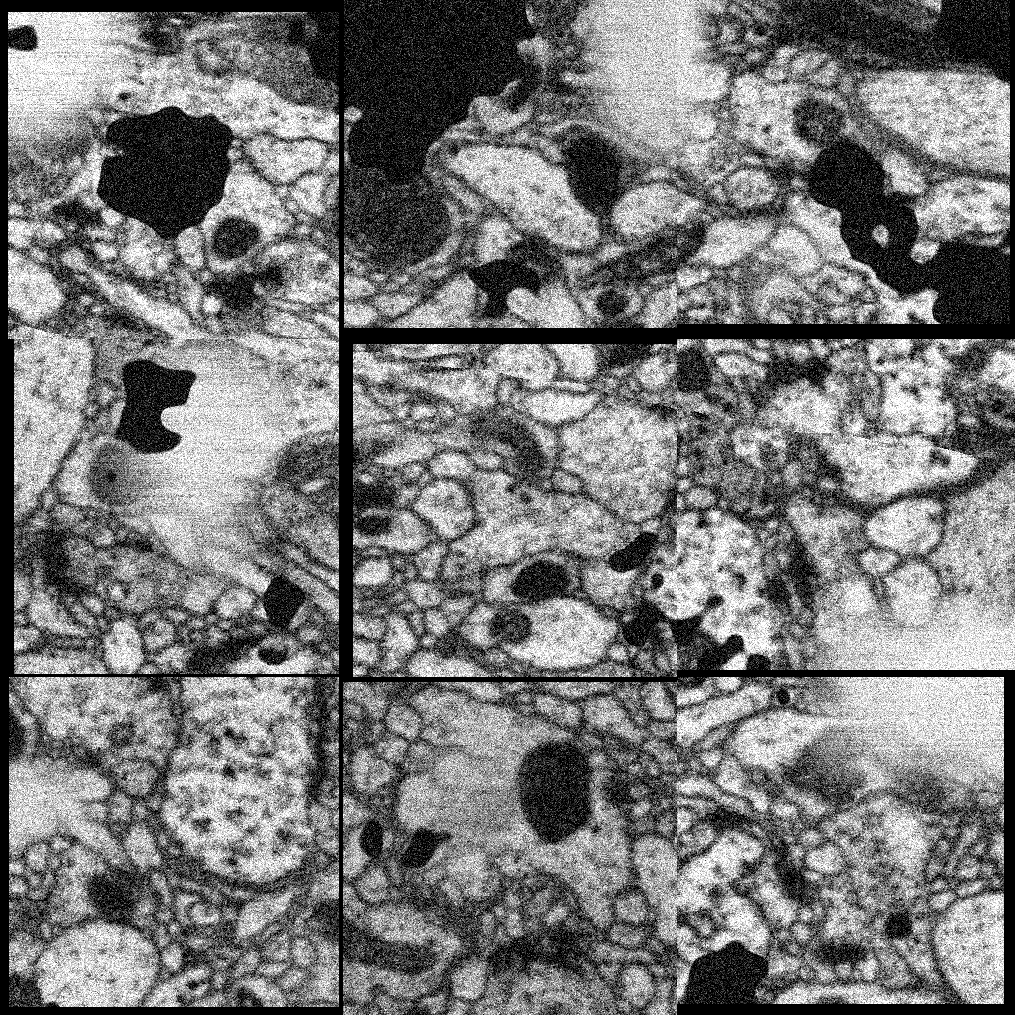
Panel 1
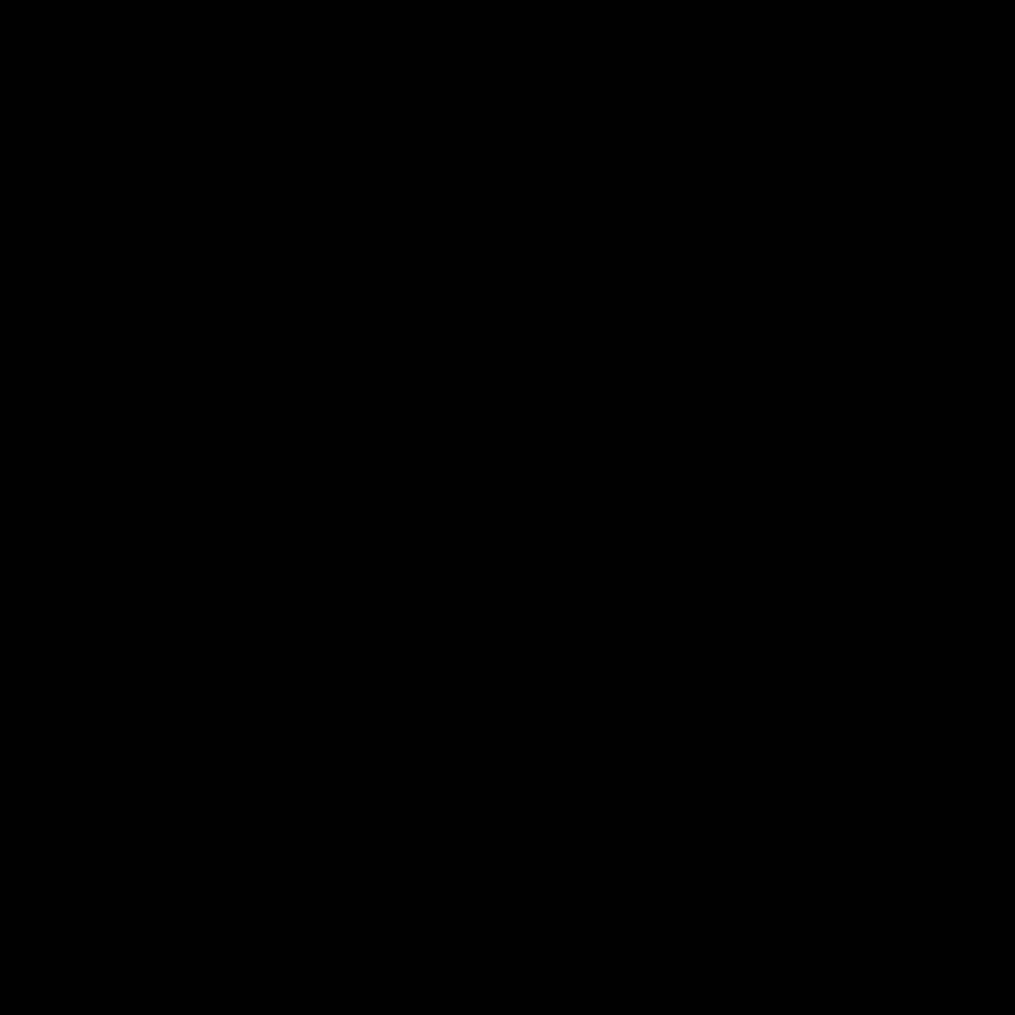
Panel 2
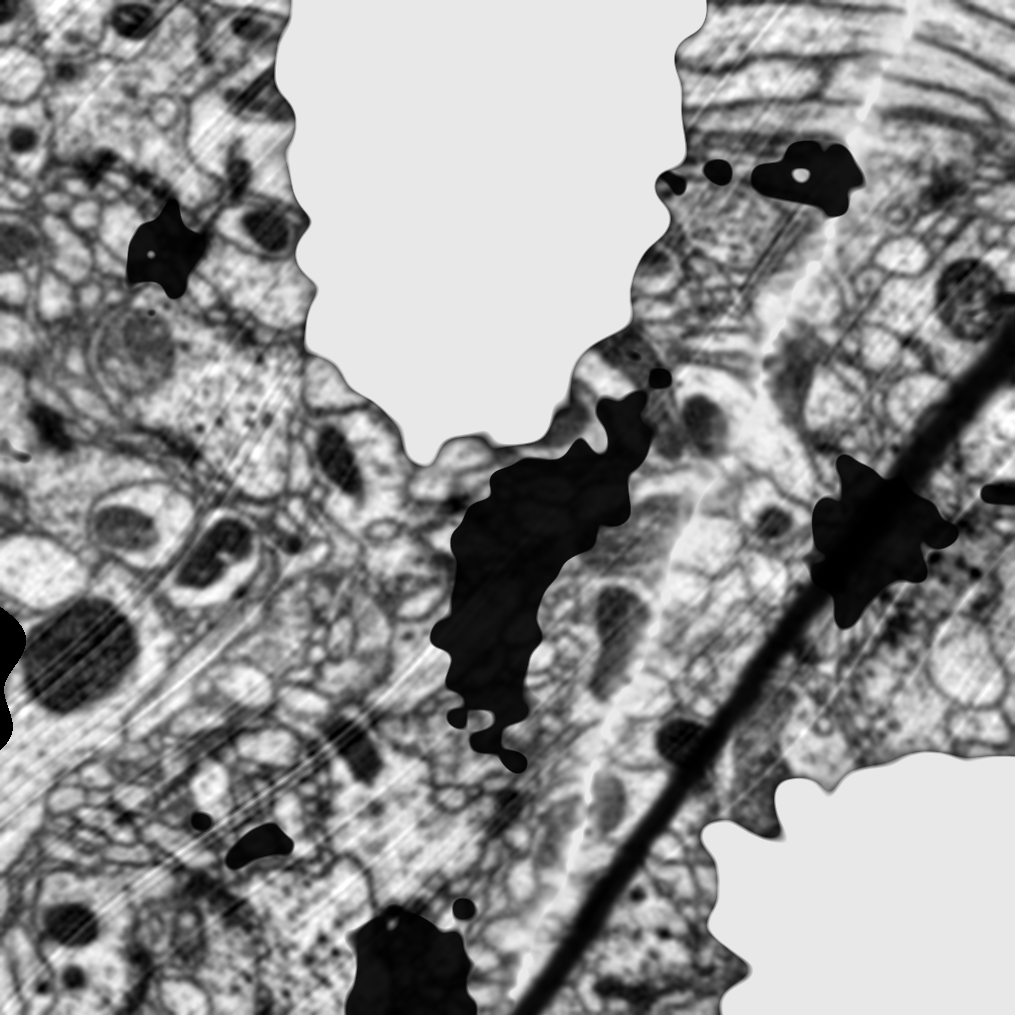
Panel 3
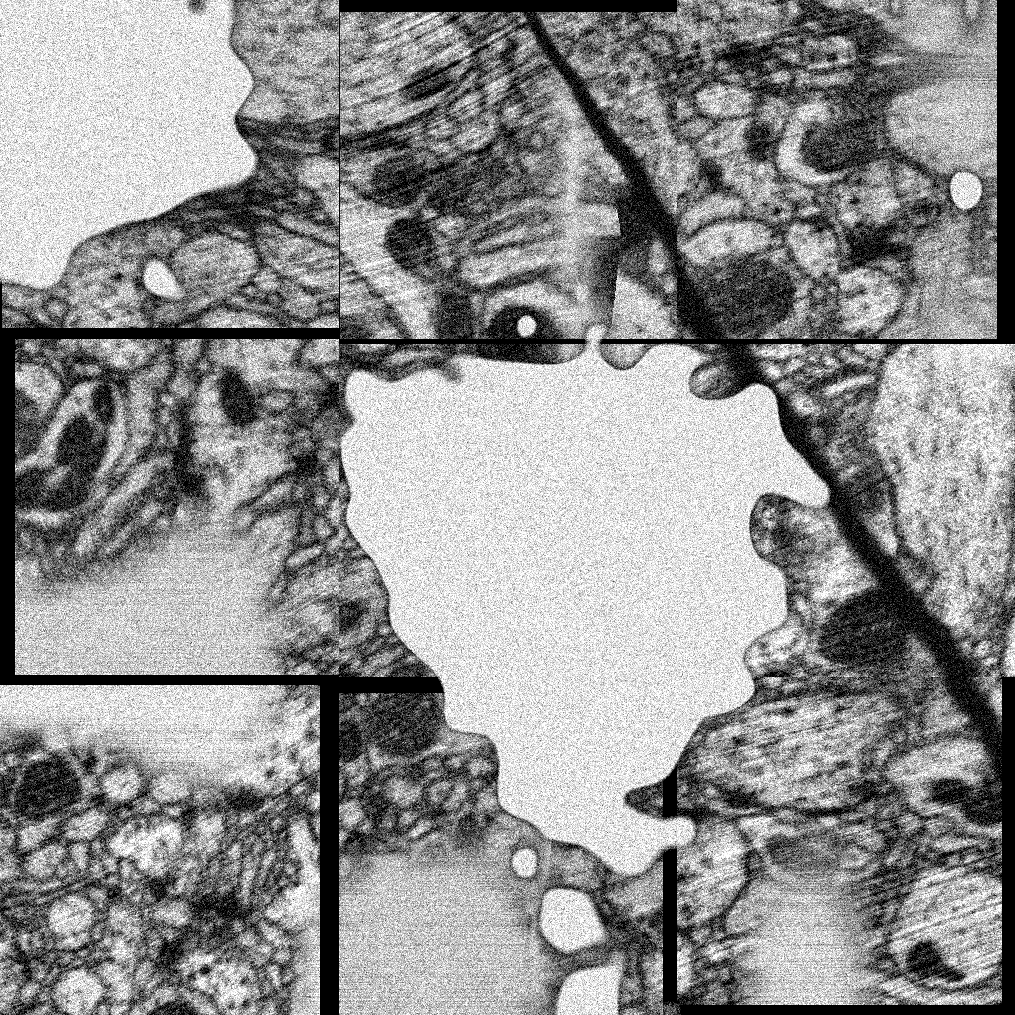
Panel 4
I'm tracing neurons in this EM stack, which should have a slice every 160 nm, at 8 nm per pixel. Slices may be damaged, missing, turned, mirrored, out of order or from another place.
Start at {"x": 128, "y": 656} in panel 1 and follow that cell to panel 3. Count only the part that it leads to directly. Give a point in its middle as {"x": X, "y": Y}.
{"x": 210, "y": 787}

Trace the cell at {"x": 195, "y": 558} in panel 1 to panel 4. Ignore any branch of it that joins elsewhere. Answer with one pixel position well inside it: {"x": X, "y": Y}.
{"x": 167, "y": 786}

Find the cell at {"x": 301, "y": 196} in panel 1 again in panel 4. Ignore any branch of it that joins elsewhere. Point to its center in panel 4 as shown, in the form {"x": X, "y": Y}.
{"x": 299, "y": 303}

